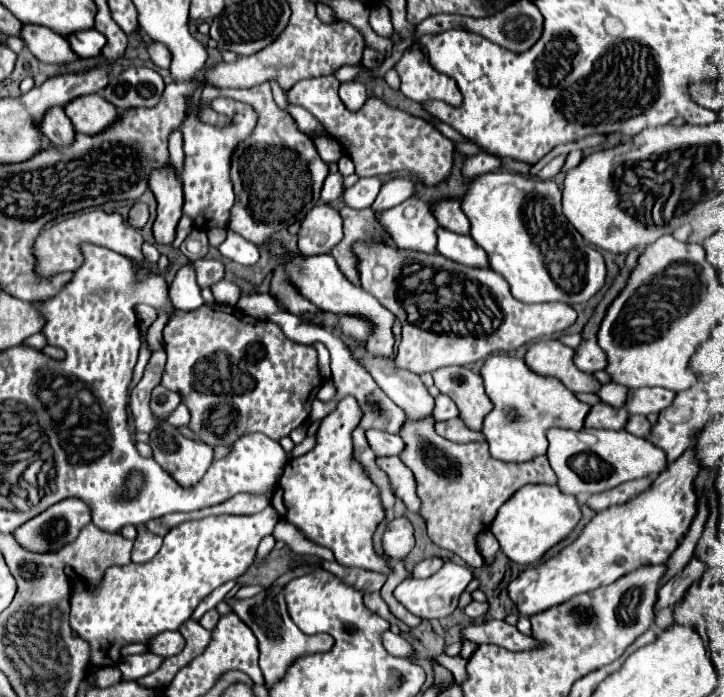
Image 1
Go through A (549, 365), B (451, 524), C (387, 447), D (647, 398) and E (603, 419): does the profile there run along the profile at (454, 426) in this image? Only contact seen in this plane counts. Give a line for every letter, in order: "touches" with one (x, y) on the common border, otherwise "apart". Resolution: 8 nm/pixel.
A: apart
B: touches (454, 441)
C: apart
D: apart
E: apart

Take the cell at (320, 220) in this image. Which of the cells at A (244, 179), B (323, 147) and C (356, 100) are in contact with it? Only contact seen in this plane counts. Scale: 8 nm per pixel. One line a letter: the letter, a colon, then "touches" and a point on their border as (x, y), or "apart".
A: touches (309, 211)
B: apart
C: apart

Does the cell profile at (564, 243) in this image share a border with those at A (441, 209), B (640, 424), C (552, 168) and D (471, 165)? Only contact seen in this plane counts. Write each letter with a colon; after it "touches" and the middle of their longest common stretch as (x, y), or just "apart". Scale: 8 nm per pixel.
A: touches (466, 216)
B: apart
C: touches (543, 179)
D: touches (486, 173)

